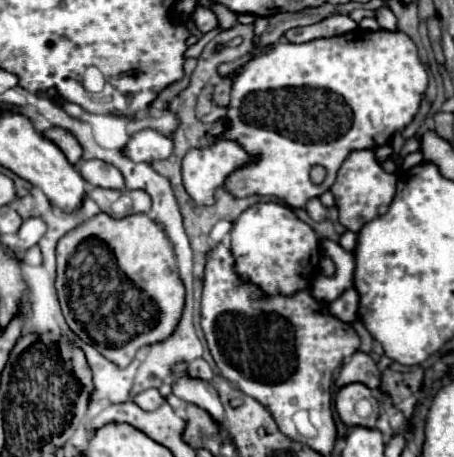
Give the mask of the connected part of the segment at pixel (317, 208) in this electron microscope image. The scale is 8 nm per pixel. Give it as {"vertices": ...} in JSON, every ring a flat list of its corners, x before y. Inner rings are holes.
{"vertices":[[313,198,313,200,309,200,309,204,307,204,307,214,315,220,315,222,321,222,321,220,325,220,325,216,327,216,327,208,323,208,323,204,319,202,319,198]]}

